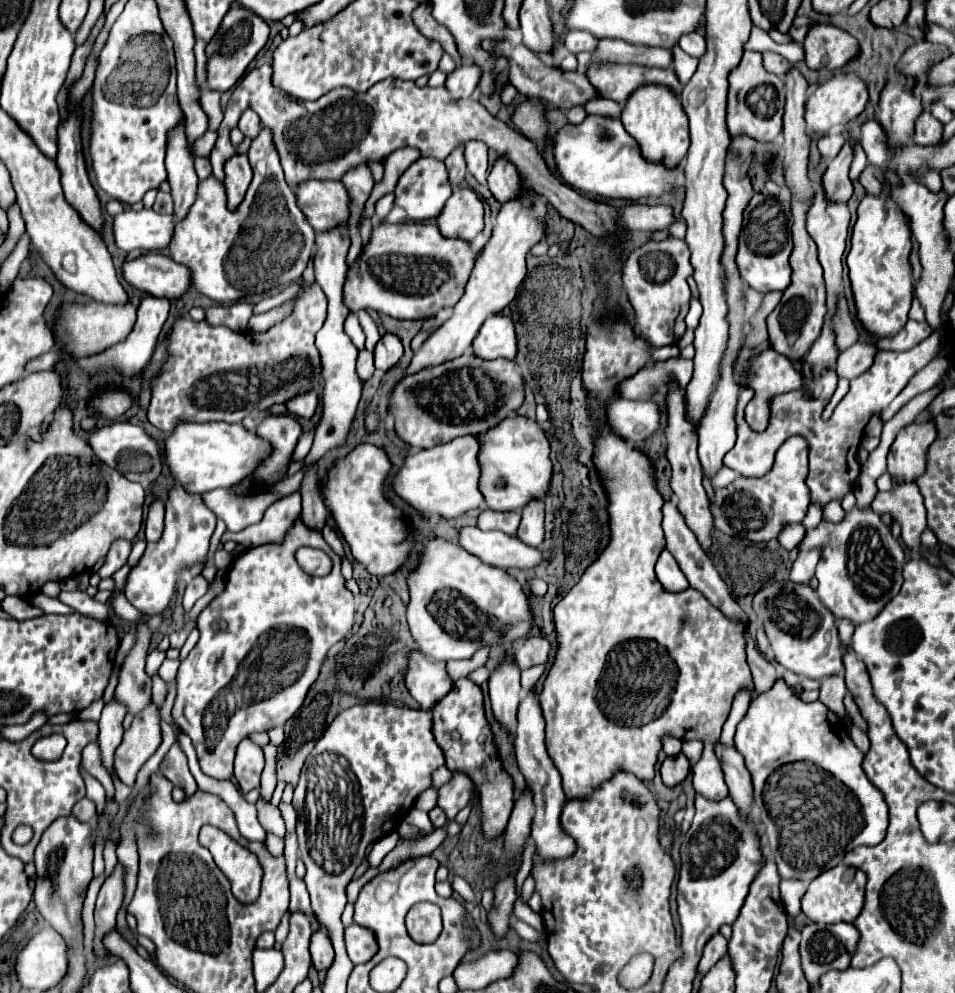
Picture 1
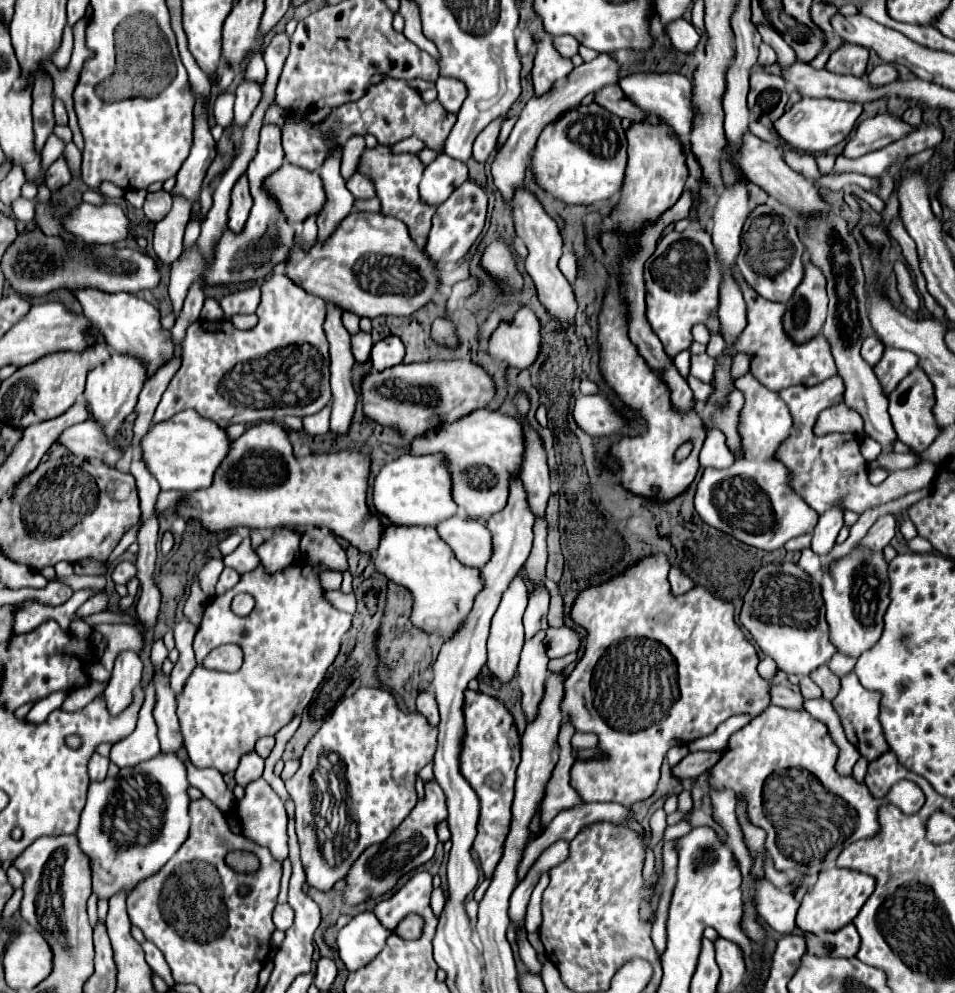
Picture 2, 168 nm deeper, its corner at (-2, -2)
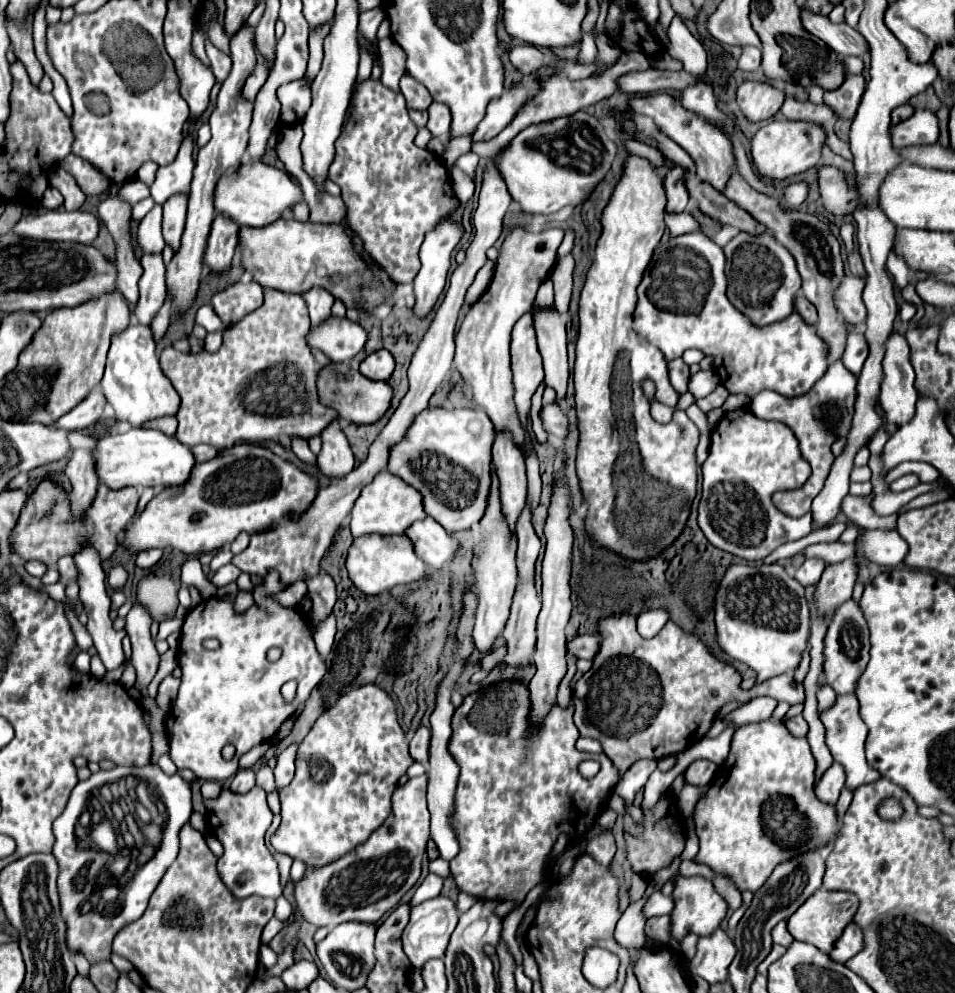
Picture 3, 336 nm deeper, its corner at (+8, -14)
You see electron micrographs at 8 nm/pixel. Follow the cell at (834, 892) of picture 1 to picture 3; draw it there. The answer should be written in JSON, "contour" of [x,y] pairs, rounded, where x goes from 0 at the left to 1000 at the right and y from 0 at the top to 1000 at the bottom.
{"contour":[[[855,895],[839,913],[837,917],[832,917],[824,932],[828,942],[835,948],[843,948],[843,950],[851,950],[853,954],[858,954],[862,960],[868,960],[874,952],[874,948],[881,944],[881,938],[893,927],[895,917],[897,917],[899,905],[895,899],[885,899],[885,897],[866,897],[866,895]]]}

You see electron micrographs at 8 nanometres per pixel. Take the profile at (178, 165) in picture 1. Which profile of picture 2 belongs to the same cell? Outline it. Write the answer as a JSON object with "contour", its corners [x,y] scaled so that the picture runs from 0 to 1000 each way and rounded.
{"contour":[[[181,196],[181,210],[173,221],[162,227],[160,249],[162,257],[171,265],[181,265],[192,255],[192,235],[200,219],[200,202],[190,196]]]}

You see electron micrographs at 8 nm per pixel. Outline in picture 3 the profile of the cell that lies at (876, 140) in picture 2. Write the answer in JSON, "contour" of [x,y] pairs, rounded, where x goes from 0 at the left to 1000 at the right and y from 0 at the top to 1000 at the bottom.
{"contour":[[[960,110],[954,120],[933,128],[935,148],[952,146],[973,146],[983,140],[983,120],[973,110]]]}

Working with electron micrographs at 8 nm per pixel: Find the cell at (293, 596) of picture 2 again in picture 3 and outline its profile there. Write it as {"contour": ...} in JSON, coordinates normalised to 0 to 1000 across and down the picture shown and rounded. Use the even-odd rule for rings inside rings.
{"contour":[[[221,601],[200,613],[192,627],[192,639],[187,650],[187,672],[192,676],[187,698],[183,704],[183,712],[177,718],[175,724],[175,740],[177,740],[177,754],[179,764],[187,774],[200,774],[208,784],[213,787],[234,787],[248,778],[250,762],[261,756],[263,752],[282,746],[286,740],[290,740],[294,728],[303,724],[315,708],[321,706],[326,694],[336,686],[340,680],[340,668],[336,660],[330,654],[328,641],[321,635],[321,625],[317,617],[313,617],[311,611],[294,611],[284,601],[280,603],[277,611],[263,611],[257,617],[248,619],[244,615],[244,607]],[[225,641],[231,650],[225,656],[213,654],[213,644]],[[284,652],[294,652],[296,660],[290,666],[280,666],[280,656]],[[303,684],[309,684],[313,688],[311,700],[305,708],[301,708],[294,700],[296,688]],[[242,748],[248,750],[246,762],[236,766],[231,762],[231,754]]]}

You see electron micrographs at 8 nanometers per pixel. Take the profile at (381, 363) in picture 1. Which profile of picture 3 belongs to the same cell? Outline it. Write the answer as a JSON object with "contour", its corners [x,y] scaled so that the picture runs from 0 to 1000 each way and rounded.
{"contour":[[[399,351],[399,353],[388,355],[388,358],[378,366],[376,376],[382,378],[384,382],[391,382],[391,384],[405,384],[407,378],[412,376],[412,370],[414,370],[412,358],[409,358],[405,351]]]}

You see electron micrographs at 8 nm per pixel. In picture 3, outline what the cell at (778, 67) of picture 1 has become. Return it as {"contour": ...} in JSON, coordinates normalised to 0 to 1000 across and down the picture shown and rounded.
{"contour":[[[778,47],[778,53],[774,57],[774,69],[776,72],[793,72],[797,67],[797,49],[793,47]]]}

